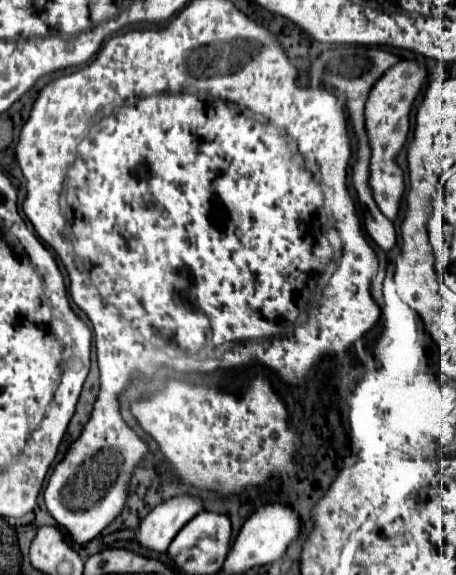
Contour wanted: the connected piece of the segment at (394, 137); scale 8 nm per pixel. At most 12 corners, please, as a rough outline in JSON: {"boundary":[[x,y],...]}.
{"boundary":[[399,61],[371,87],[369,187],[387,219],[405,191],[395,163],[425,67]]}

